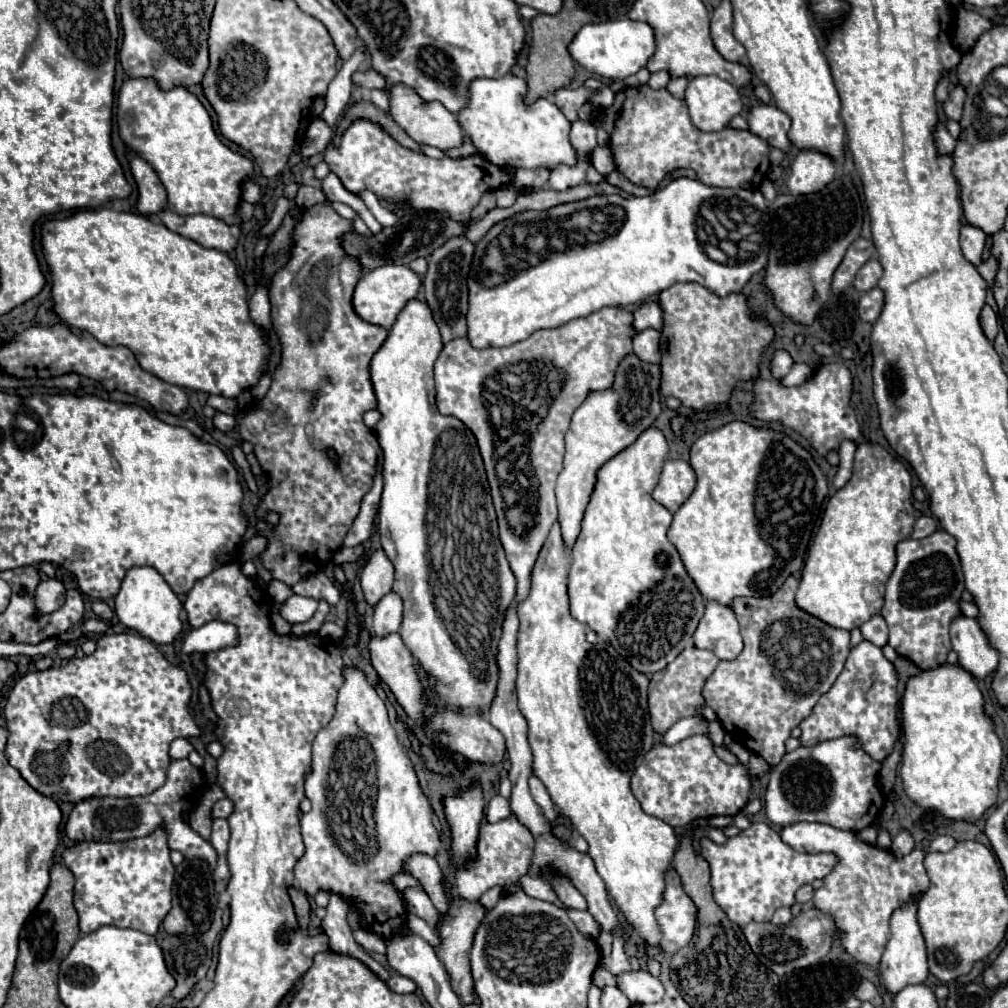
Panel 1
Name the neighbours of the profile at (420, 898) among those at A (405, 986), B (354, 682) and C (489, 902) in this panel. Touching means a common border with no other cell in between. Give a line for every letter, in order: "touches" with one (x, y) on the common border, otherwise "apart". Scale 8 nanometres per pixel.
A: apart
B: touches (406, 902)
C: apart

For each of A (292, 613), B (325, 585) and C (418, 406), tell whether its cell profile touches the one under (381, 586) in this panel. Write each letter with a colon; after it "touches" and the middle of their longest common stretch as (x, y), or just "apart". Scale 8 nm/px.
A: apart
B: apart
C: touches (392, 566)

